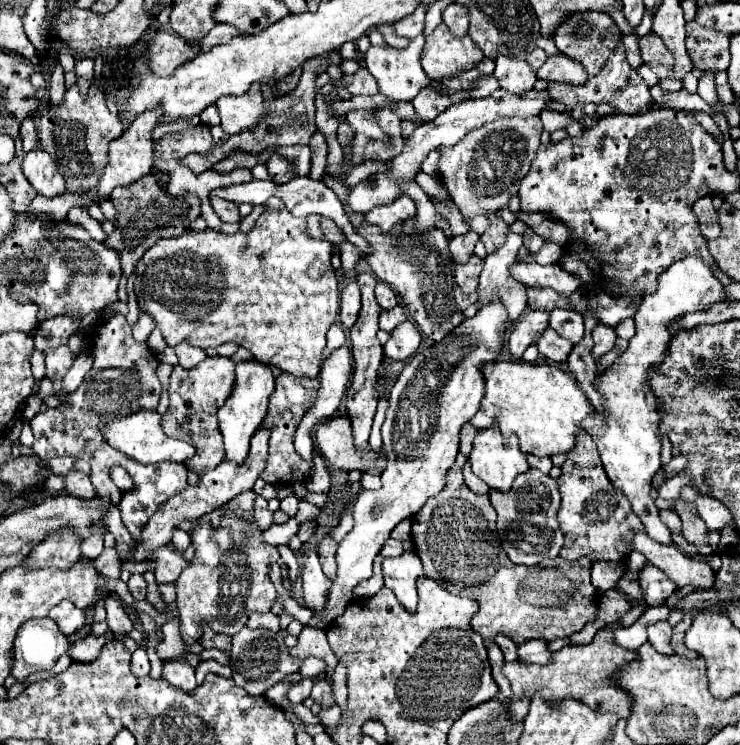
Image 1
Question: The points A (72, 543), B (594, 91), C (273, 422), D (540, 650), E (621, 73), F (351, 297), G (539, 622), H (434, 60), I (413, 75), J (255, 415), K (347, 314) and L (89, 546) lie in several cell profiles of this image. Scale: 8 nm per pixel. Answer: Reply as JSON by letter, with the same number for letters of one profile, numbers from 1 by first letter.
{"A":1,"B":2,"C":3,"D":4,"E":2,"F":5,"G":6,"H":7,"I":8,"J":9,"K":5,"L":10}

